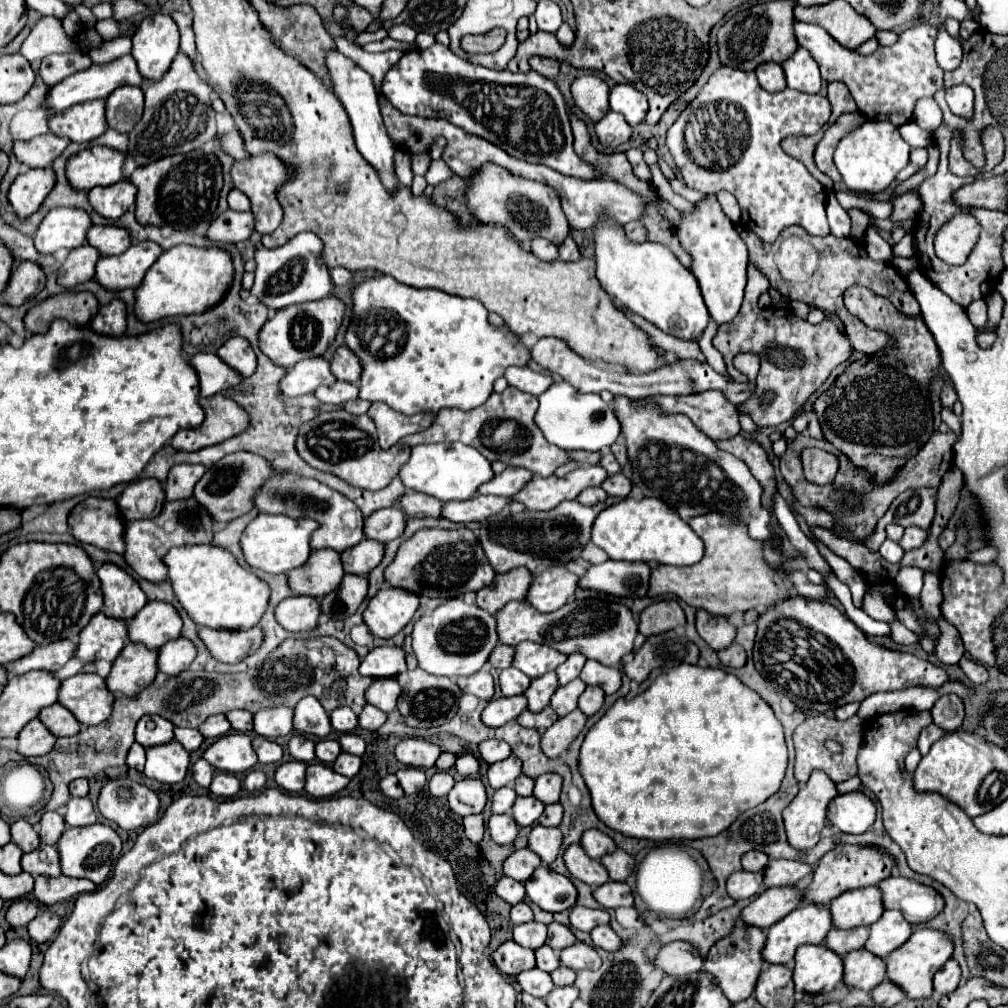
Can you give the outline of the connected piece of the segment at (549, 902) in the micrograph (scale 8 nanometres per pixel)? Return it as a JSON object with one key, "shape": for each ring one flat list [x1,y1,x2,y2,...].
{"shape":[[548,866,534,870,530,880,524,882,526,896,546,912,562,912,576,904,576,888,570,878,556,874]]}

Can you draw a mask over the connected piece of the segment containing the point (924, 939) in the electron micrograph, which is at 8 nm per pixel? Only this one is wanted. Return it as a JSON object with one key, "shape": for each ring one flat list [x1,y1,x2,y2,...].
{"shape":[[918,930,912,932,912,936,886,958,886,976,890,982,894,982,898,988,904,990,906,998,910,1000,924,1000,932,996,932,976,936,970,942,968,942,964,952,956,952,942,944,932,938,930]]}

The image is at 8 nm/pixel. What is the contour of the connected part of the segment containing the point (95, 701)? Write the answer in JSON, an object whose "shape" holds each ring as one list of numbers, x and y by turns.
{"shape":[[76,674,68,680,64,680,58,690,58,704,68,708,74,714,74,718,84,726,96,726,102,720,106,720,112,712,112,700,114,700,114,696,106,688,104,678,100,678,96,674]]}

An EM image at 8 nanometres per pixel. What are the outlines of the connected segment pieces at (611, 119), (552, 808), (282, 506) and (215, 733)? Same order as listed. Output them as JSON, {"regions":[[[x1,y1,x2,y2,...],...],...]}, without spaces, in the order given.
{"regions":[[[608,112,600,122,596,122,596,134,604,146,616,148,632,136,632,126,626,124,622,114]],[[550,804,544,808,544,814,540,816,538,824,542,826,558,826,562,820,562,806,560,804]],[[274,470,272,476,258,488,254,496,254,508,260,514,284,514,290,518,310,518,318,522,318,528,310,536,310,544,314,550,322,548,332,548,336,552,344,552,346,548,352,548,364,538,364,516,354,506,346,496,340,492,328,488,326,484,314,480,314,478,304,478,304,476,294,476,290,472,278,472]],[[216,714,216,716,210,716,198,730,202,732,204,738,220,738,230,732,230,724,224,714]]]}

